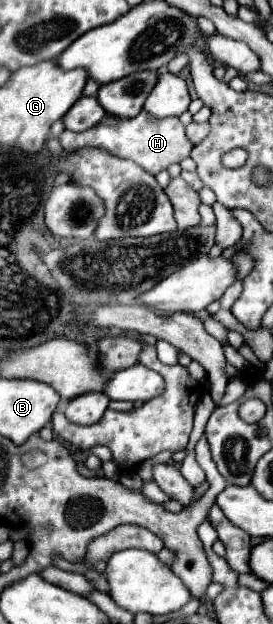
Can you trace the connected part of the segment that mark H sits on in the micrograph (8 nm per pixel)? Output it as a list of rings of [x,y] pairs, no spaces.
[[[145,109],[133,119],[111,117],[107,113],[103,117],[103,121],[99,121],[95,127],[83,131],[83,133],[71,133],[71,131],[65,129],[61,133],[59,141],[61,141],[61,147],[65,151],[75,151],[75,149],[81,149],[81,147],[107,149],[109,153],[115,153],[117,157],[135,161],[147,173],[153,173],[153,175],[167,169],[171,163],[181,163],[183,159],[187,159],[191,155],[191,149],[193,149],[193,143],[185,137],[185,127],[181,125],[181,121],[177,117],[157,119],[151,113],[147,113]]]

